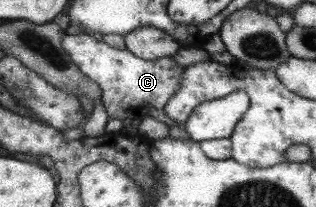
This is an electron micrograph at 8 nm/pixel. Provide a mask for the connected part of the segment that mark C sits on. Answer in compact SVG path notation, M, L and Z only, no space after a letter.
M66 33L63 36L63 49L83 74L101 88L104 93L104 107L110 119L141 121L145 117L153 117L169 128L180 125L166 115L167 101L179 89L179 81L182 81L184 69L172 56L147 61L146 58L131 53L126 47L117 49L115 46L107 45L103 40L96 40L87 33L77 35Z

